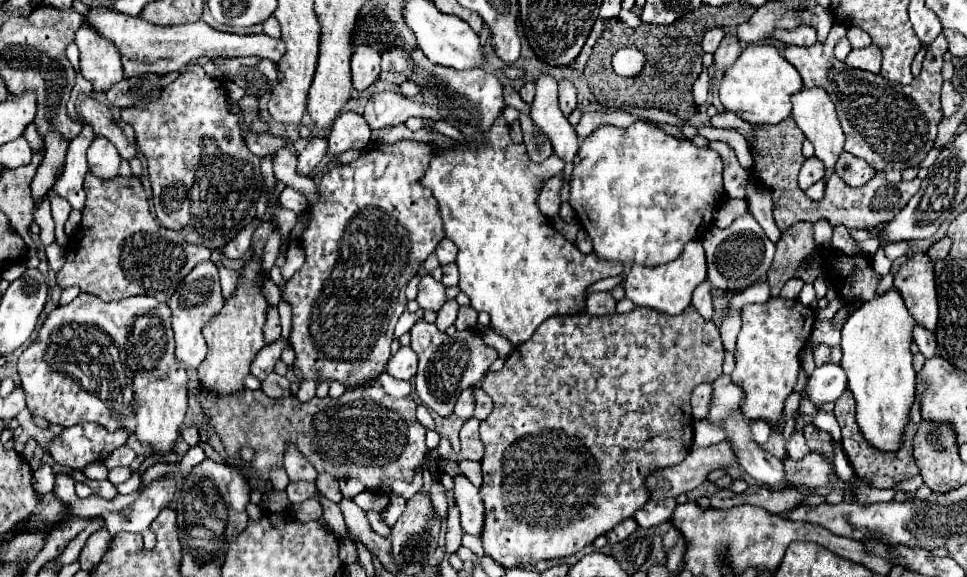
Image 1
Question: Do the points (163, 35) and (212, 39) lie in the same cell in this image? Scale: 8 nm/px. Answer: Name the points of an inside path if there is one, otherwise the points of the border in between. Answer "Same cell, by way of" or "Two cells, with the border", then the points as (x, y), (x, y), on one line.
Same cell, by way of (188, 34)

